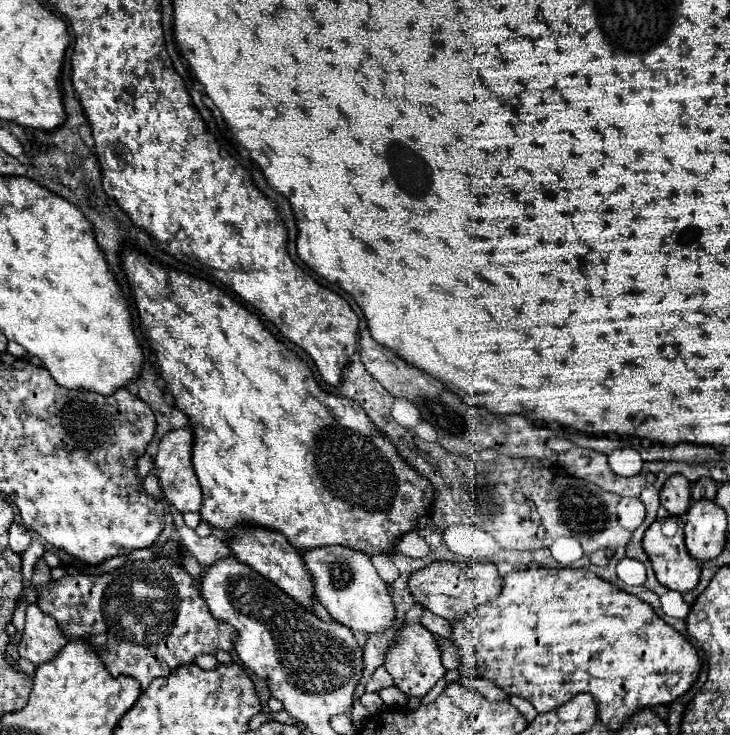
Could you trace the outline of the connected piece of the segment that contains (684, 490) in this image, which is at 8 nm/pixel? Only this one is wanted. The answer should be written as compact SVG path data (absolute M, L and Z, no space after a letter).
M672 475L660 493L660 501L662 501L662 507L670 515L674 515L674 517L684 515L684 511L688 511L688 507L692 503L688 479L684 479L682 475Z

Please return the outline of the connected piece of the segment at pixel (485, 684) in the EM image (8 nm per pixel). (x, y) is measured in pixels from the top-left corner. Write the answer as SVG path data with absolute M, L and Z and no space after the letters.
M461 677L458 682L464 685L464 687L478 690L479 693L482 693L491 702L500 702L509 697L503 689L482 678L466 679L466 677Z

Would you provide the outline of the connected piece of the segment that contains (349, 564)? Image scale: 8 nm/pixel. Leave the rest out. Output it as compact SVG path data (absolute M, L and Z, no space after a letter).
M318 547L302 551L302 557L314 577L316 599L328 609L334 621L342 623L354 633L364 635L380 635L392 627L396 607L388 585L378 577L368 555L348 547Z

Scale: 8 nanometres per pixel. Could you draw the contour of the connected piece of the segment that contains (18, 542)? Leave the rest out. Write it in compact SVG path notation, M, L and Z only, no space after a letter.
M12 523L12 527L10 527L10 549L12 549L14 553L22 555L22 553L28 549L30 541L32 541L32 539L30 539L28 529L26 529L24 525Z

